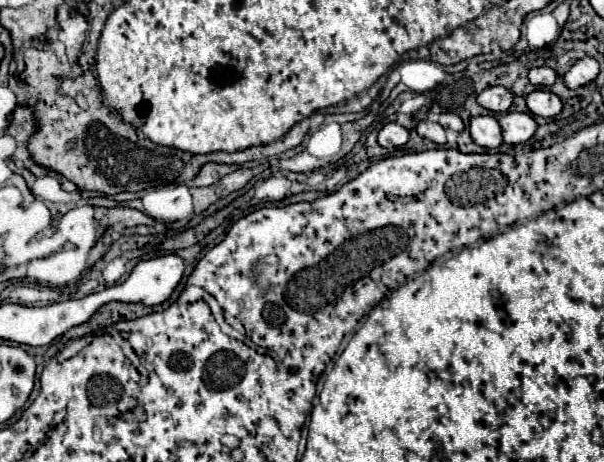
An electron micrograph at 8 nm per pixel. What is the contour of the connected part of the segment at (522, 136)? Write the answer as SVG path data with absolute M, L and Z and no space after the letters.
M507 112L507 114L499 116L499 124L501 124L505 144L527 142L537 130L535 120L523 112Z

